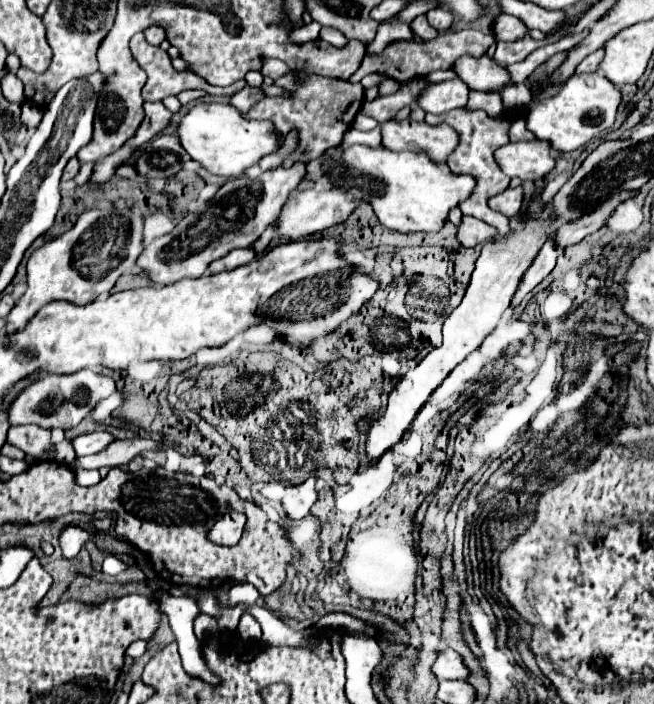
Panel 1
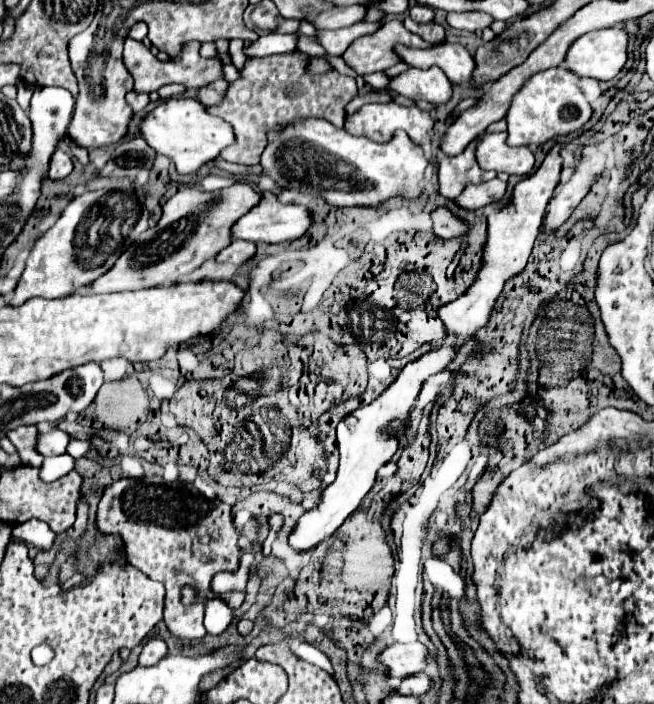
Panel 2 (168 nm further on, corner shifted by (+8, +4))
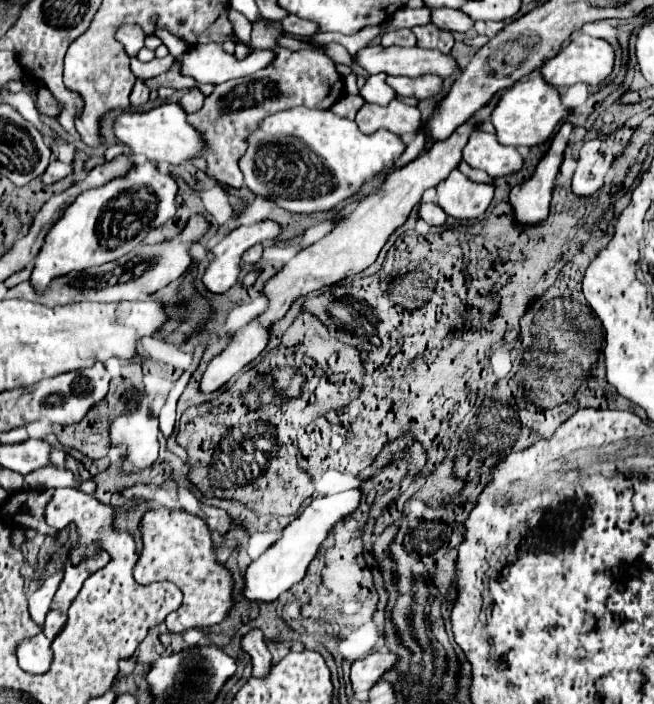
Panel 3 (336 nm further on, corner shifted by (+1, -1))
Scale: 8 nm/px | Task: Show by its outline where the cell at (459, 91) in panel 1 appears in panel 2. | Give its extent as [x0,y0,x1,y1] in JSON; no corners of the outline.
[390,69,452,105]

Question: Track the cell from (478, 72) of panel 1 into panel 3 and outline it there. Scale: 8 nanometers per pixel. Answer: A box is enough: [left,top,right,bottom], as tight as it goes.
[351,46,457,78]

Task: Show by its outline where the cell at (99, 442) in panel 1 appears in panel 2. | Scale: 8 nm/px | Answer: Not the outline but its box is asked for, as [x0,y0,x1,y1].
[38,429,70,455]

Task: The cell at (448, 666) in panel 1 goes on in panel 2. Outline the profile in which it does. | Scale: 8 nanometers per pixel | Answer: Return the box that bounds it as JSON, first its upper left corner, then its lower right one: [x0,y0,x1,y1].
[380,643,428,679]

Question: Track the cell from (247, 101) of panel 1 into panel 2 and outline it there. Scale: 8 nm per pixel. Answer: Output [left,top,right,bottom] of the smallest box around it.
[198,79,228,105]

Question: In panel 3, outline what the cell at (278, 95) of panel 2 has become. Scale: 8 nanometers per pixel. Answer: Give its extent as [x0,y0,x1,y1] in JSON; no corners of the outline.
[187,46,341,190]

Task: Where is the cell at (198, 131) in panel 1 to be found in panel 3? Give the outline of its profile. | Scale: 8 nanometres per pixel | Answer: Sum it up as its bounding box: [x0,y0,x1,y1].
[113,102,203,164]

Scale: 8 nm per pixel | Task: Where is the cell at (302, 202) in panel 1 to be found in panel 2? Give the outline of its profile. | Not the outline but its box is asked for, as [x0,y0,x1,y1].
[232,193,314,243]

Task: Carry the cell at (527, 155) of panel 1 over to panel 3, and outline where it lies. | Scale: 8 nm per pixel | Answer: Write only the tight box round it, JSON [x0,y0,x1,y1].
[463,132,523,176]

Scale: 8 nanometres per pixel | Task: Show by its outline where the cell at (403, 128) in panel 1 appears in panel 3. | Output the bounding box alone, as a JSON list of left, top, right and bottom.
[355,100,421,134]

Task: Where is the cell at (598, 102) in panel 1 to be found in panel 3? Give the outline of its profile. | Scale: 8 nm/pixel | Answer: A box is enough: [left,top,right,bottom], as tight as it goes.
[491,72,569,148]

